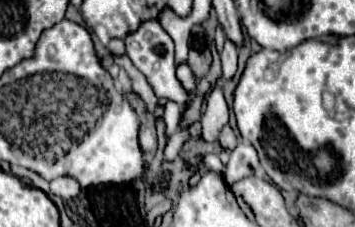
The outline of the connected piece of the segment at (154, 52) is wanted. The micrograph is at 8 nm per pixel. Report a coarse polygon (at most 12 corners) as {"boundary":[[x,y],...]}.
{"boundary":[[155,19],[127,35],[129,59],[159,99],[181,105],[173,39]]}

